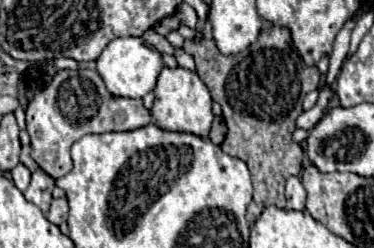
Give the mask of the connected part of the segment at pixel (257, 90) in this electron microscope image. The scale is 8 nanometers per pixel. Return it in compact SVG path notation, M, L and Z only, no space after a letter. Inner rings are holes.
M268 28L268 32L260 32L258 40L244 52L234 56L224 56L214 40L206 40L202 34L198 34L194 40L184 42L184 50L196 60L196 72L202 78L202 82L208 86L210 96L214 102L218 102L224 110L224 122L228 126L226 140L222 142L222 150L230 156L236 156L248 164L248 170L252 174L252 186L254 186L254 198L252 206L248 210L248 222L252 224L258 214L264 210L264 206L286 206L284 198L284 184L286 178L292 174L300 174L302 170L302 158L304 152L300 144L292 140L292 134L296 130L296 118L302 112L302 100L308 92L316 90L320 86L320 72L314 66L306 66L302 58L298 56L298 50L292 46L290 32L286 28Z

